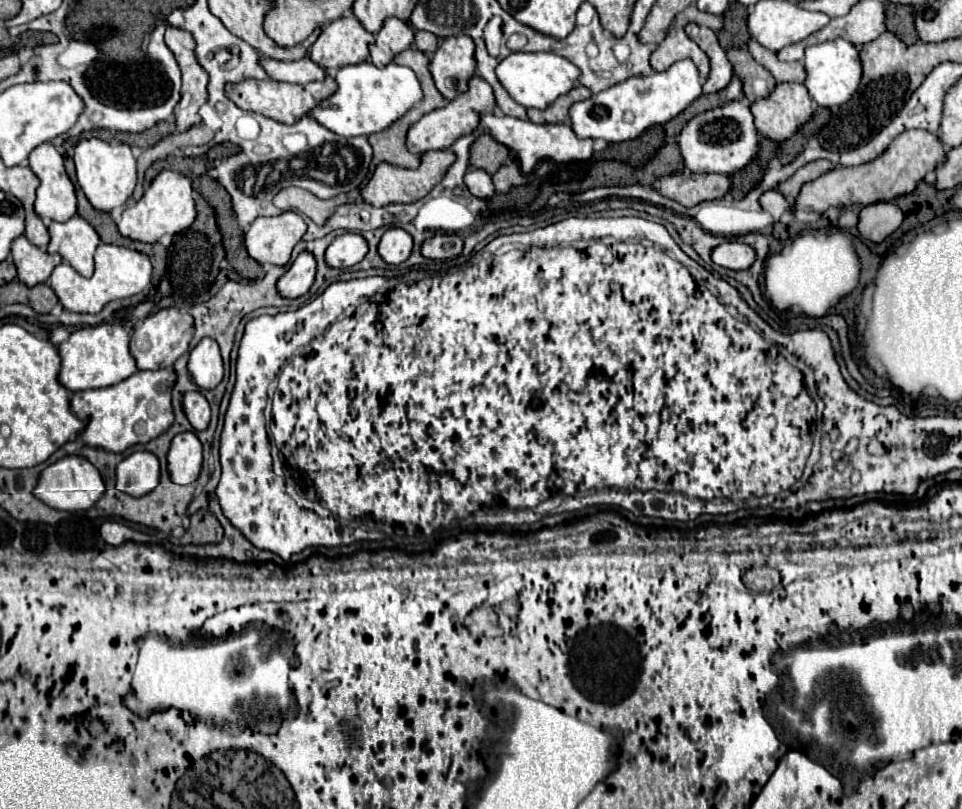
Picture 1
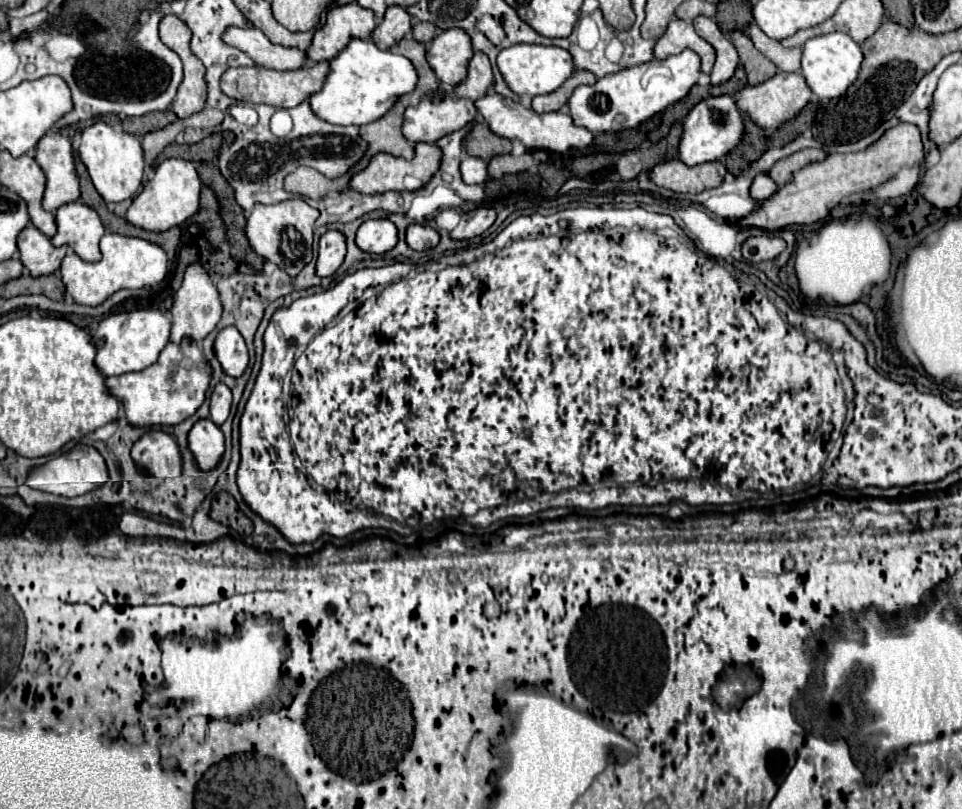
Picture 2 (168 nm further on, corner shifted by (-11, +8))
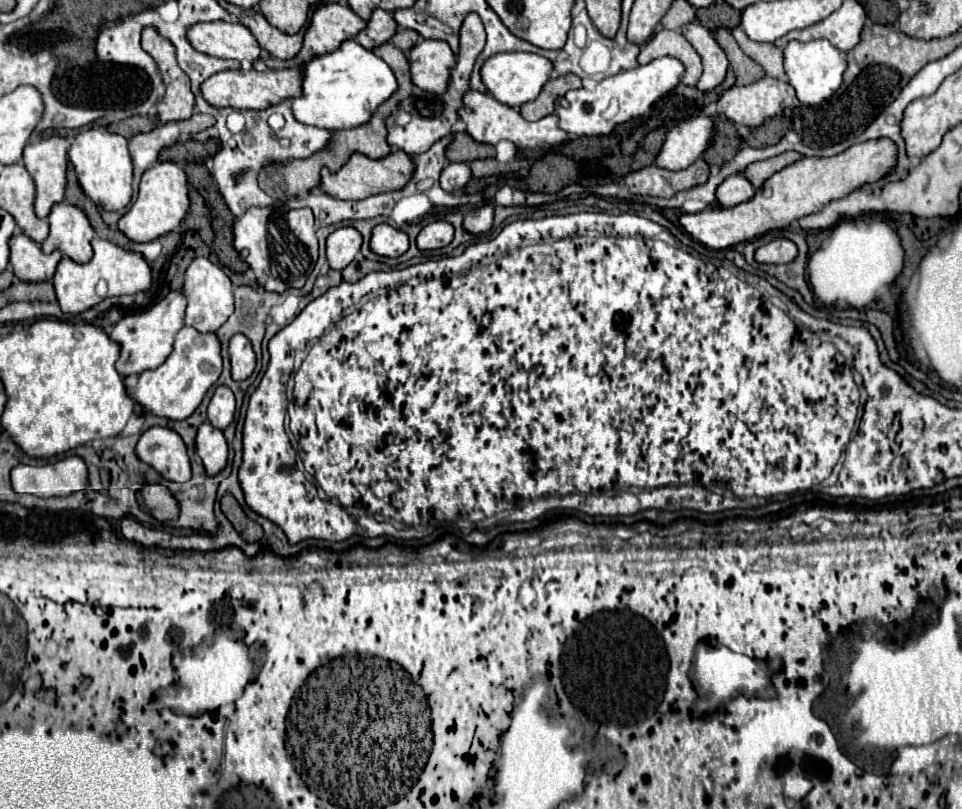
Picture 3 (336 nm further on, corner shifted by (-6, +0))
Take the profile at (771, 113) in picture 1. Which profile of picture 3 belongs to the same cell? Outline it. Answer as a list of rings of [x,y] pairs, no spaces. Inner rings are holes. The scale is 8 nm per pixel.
[[[763,77],[757,83],[745,85],[745,87],[731,87],[727,89],[721,99],[717,101],[717,111],[721,115],[725,115],[727,119],[731,119],[733,123],[745,125],[749,129],[761,127],[767,119],[773,119],[777,115],[781,115],[785,109],[795,109],[799,107],[799,99],[795,95],[795,89],[781,79],[773,79],[773,77]]]

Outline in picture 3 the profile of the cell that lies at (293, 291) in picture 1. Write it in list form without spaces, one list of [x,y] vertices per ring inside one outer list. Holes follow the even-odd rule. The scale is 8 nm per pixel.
[[[341,227],[327,237],[327,263],[331,269],[345,269],[353,257],[359,253],[361,235],[353,227]]]

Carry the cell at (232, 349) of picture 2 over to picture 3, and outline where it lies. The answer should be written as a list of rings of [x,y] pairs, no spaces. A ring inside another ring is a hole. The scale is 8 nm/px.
[[[233,335],[229,341],[229,359],[231,359],[231,377],[235,381],[247,379],[255,369],[255,353],[245,335]]]

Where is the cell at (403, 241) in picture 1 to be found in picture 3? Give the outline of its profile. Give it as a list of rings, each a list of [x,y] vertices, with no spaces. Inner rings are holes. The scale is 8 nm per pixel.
[[[437,221],[437,223],[431,223],[421,229],[421,233],[417,235],[417,249],[421,249],[421,251],[441,249],[441,247],[449,245],[451,239],[453,239],[453,227],[445,221]]]

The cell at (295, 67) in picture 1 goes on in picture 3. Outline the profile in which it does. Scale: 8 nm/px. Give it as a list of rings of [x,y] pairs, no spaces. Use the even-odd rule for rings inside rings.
[[[213,21],[213,23],[197,23],[187,31],[189,43],[205,55],[221,57],[221,59],[247,59],[249,63],[257,63],[261,59],[261,47],[251,31],[239,21]]]

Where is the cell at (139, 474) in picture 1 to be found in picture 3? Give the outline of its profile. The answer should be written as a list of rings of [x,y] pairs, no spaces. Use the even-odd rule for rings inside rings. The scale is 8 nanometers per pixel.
[[[151,427],[147,429],[137,443],[137,457],[151,465],[163,479],[167,481],[175,481],[175,483],[183,483],[191,479],[191,465],[189,465],[189,457],[187,457],[187,447],[183,443],[183,439],[165,427]]]

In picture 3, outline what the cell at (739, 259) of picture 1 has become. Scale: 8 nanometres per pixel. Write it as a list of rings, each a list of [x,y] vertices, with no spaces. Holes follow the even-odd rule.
[[[775,239],[767,245],[761,245],[755,251],[755,261],[757,263],[789,263],[797,255],[797,247],[789,239]]]

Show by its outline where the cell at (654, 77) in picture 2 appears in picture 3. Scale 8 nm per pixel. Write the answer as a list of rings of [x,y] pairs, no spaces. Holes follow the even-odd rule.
[[[663,57],[655,59],[647,65],[641,65],[637,69],[629,69],[623,73],[617,73],[613,77],[607,77],[597,83],[593,91],[587,89],[575,89],[565,93],[565,103],[555,103],[555,113],[559,117],[559,127],[567,131],[570,140],[579,137],[601,137],[609,135],[617,125],[631,121],[643,113],[649,111],[649,107],[669,91],[673,91],[679,85],[679,79],[683,77],[683,63],[679,59]]]

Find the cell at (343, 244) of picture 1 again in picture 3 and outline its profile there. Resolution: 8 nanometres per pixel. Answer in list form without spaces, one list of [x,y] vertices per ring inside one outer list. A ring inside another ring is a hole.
[[[377,225],[371,233],[371,241],[369,247],[373,253],[377,255],[385,255],[385,257],[399,257],[407,251],[409,247],[409,239],[403,231],[391,227],[391,225]]]

